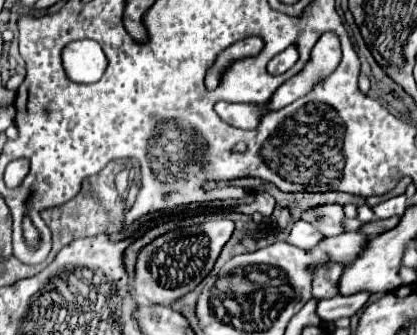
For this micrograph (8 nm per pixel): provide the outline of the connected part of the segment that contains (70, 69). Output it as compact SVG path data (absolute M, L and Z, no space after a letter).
M73 41L63 49L65 73L75 83L95 83L107 67L107 59L95 41Z

